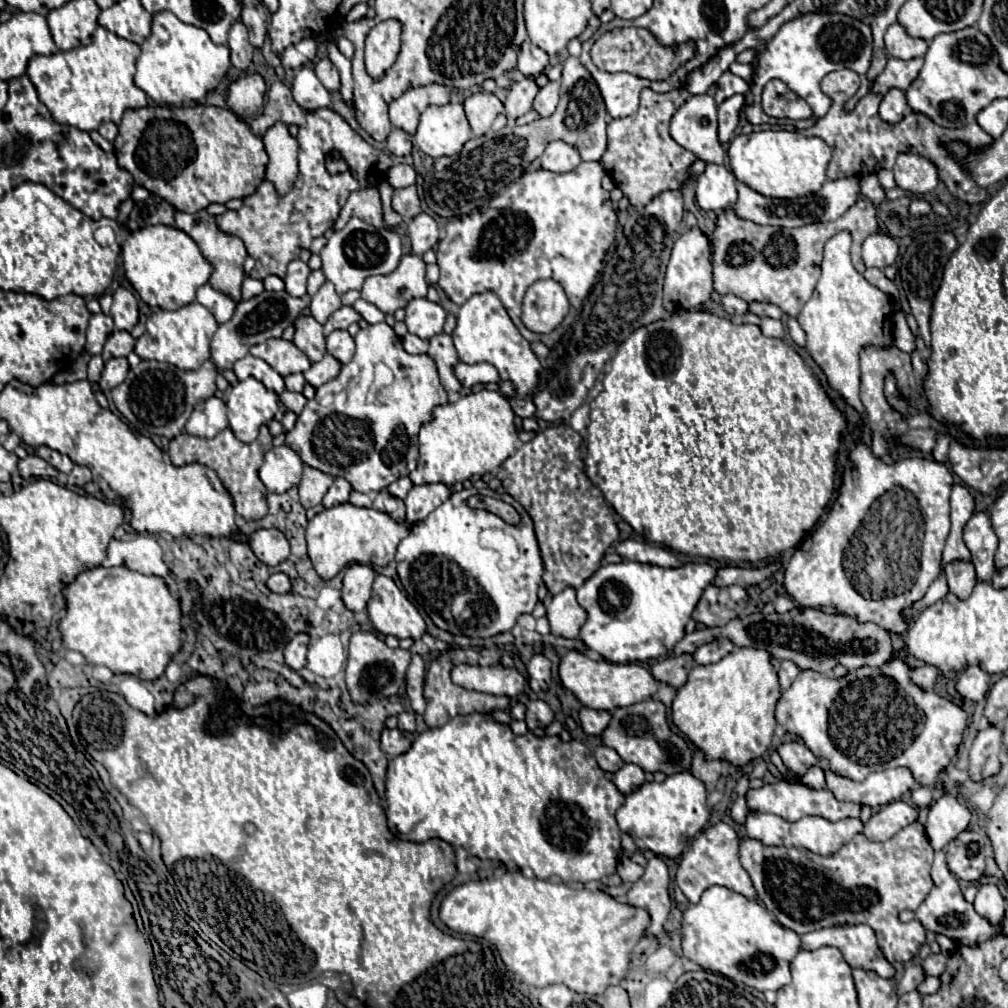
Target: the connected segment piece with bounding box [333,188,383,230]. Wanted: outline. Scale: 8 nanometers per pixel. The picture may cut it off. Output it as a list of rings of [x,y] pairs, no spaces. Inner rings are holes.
[[[365,188],[361,192],[353,192],[353,196],[349,196],[347,204],[341,208],[333,228],[341,230],[353,216],[373,224],[375,228],[383,226],[383,208],[381,208],[381,198],[377,188]]]

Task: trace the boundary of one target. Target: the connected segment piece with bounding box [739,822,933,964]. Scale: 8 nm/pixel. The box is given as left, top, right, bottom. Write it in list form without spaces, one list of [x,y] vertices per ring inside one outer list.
[[[919,822],[901,828],[893,838],[885,842],[873,842],[865,834],[857,834],[849,844],[841,846],[835,854],[829,856],[809,852],[807,848],[767,846],[755,838],[745,836],[739,842],[739,858],[765,908],[773,912],[785,928],[791,928],[801,936],[835,924],[867,924],[875,930],[879,950],[891,964],[913,960],[919,954],[917,950],[925,942],[925,928],[917,920],[911,922],[899,920],[899,912],[917,910],[917,906],[925,900],[925,896],[933,888],[933,880],[929,876],[933,862],[933,848],[929,844],[923,824]]]

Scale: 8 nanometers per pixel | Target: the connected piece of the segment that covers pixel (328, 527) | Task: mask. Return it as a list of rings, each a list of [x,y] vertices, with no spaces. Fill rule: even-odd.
[[[349,502],[319,512],[307,526],[307,550],[315,572],[323,580],[335,578],[351,564],[387,566],[397,552],[399,542],[409,534],[409,524],[397,524],[389,514],[375,508],[359,508]]]

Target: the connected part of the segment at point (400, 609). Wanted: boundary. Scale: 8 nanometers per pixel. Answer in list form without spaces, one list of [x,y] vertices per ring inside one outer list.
[[[377,576],[367,612],[373,626],[385,636],[393,634],[397,638],[417,640],[427,632],[423,616],[397,588],[393,578]]]

